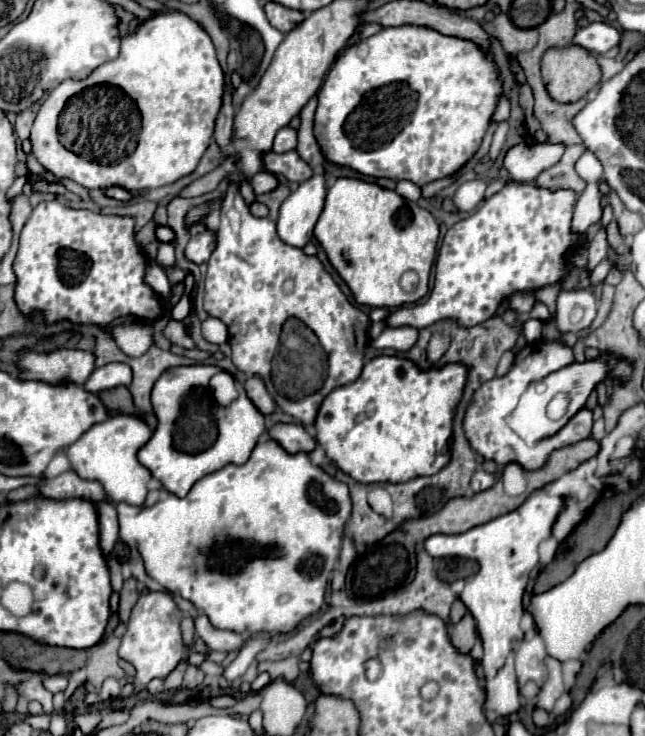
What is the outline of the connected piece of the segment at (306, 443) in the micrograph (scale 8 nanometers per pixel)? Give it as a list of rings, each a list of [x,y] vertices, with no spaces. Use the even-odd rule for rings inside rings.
[[[275,424],[271,428],[271,438],[277,440],[289,454],[315,450],[315,438],[301,424]]]

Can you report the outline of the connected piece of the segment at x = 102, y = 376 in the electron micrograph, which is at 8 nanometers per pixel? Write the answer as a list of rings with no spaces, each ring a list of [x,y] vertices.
[[[111,362],[103,368],[95,368],[85,382],[85,390],[99,394],[101,390],[117,388],[117,386],[129,386],[131,384],[131,368],[123,362]]]

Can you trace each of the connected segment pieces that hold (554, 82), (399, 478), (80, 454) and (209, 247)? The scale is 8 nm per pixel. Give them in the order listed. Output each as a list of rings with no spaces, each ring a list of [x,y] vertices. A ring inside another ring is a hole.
[[[567,46],[567,48],[551,48],[543,56],[543,82],[551,96],[551,100],[557,100],[561,104],[571,104],[581,100],[589,90],[593,90],[601,80],[601,70],[595,60],[595,54],[581,46]]]
[[[379,356],[369,360],[363,366],[361,376],[347,384],[341,386],[337,390],[333,390],[321,404],[317,420],[315,420],[315,428],[317,428],[317,442],[321,442],[321,448],[325,450],[325,454],[345,472],[349,474],[353,480],[357,482],[405,482],[411,480],[415,476],[431,476],[433,472],[439,472],[441,468],[445,468],[445,464],[449,464],[449,444],[453,440],[453,408],[457,408],[457,404],[461,402],[463,396],[463,388],[465,388],[465,380],[467,380],[467,372],[465,372],[465,364],[445,364],[441,368],[431,368],[431,370],[421,370],[415,362],[407,360],[407,358],[399,358],[399,356]]]
[[[119,414],[105,422],[93,424],[75,444],[65,448],[71,468],[83,480],[97,480],[103,484],[109,500],[141,506],[147,496],[151,472],[139,464],[137,450],[151,438],[147,424],[133,414]]]
[[[203,226],[197,234],[191,236],[191,240],[185,248],[185,254],[187,254],[189,260],[201,264],[201,262],[209,260],[215,244],[217,244],[217,232],[211,230],[209,226]]]

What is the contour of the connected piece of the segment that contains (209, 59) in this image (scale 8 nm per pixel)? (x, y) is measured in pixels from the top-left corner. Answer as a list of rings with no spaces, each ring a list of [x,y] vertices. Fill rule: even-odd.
[[[175,12],[175,14],[155,14],[155,18],[143,22],[133,34],[121,38],[121,56],[113,62],[101,64],[99,68],[95,68],[85,80],[65,80],[61,82],[53,92],[49,92],[49,96],[45,98],[45,102],[41,104],[35,122],[33,122],[33,130],[31,130],[31,144],[33,144],[33,156],[45,166],[49,168],[55,176],[59,178],[71,178],[77,184],[85,186],[85,188],[109,188],[109,186],[121,186],[127,190],[153,190],[153,188],[161,188],[167,184],[177,182],[183,176],[189,176],[199,160],[203,158],[205,150],[209,148],[211,140],[213,140],[213,126],[215,126],[215,118],[221,110],[221,100],[225,94],[225,76],[223,70],[219,66],[213,42],[209,38],[209,34],[205,30],[201,30],[189,16]]]

